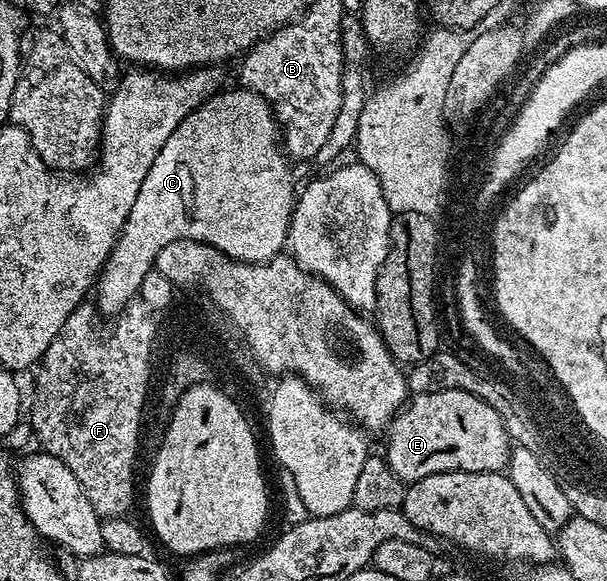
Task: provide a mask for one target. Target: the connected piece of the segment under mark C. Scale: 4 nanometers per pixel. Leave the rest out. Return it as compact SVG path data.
M242 87L234 88L224 88L208 99L200 109L193 110L179 124L177 131L173 131L173 135L169 135L169 139L165 139L165 147L161 147L161 151L157 151L157 159L153 159L153 167L149 167L149 175L145 175L145 183L141 183L141 191L137 191L137 200L133 203L133 211L129 211L129 217L125 219L123 229L120 231L119 237L103 265L103 272L97 278L97 293L99 289L97 309L100 314L118 315L131 300L134 300L141 287L141 279L145 279L145 275L149 275L149 271L155 268L157 255L161 255L161 251L165 247L169 247L169 243L173 243L182 237L198 238L200 235L207 235L203 233L219 233L218 249L227 257L234 258L235 261L249 261L252 263L272 261L273 258L284 252L291 232L291 210L295 208L297 200L297 185L295 189L295 181L291 178L292 162L281 144L281 126L275 120L275 111L271 105L260 93L254 93Z

